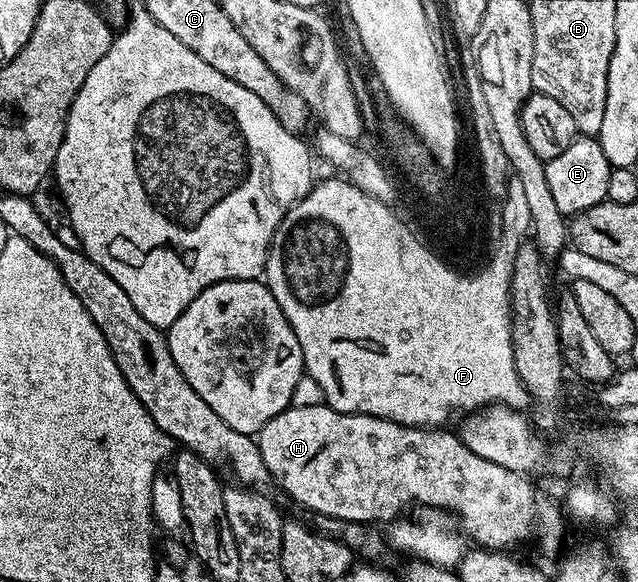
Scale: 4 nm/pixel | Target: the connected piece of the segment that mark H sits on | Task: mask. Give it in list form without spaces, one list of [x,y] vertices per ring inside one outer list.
[[[323,403],[319,406],[299,406],[298,408],[290,406],[283,409],[275,418],[271,418],[271,422],[267,422],[262,426],[259,435],[256,437],[256,441],[257,445],[261,447],[263,460],[269,470],[270,477],[276,480],[277,476],[278,482],[281,483],[282,490],[285,491],[295,503],[302,504],[305,508],[310,508],[313,514],[317,516],[330,516],[331,518],[339,518],[340,520],[350,520],[351,522],[372,525],[374,522],[377,522],[373,520],[396,521],[408,513],[405,511],[407,511],[412,504],[425,504],[421,506],[429,510],[440,510],[442,513],[452,514],[455,517],[456,523],[459,525],[460,531],[464,533],[472,543],[473,540],[477,543],[474,545],[480,546],[482,549],[509,550],[512,549],[509,548],[512,544],[521,544],[524,540],[534,540],[547,555],[555,555],[554,557],[556,557],[558,553],[562,551],[562,549],[560,550],[561,539],[565,536],[565,524],[567,525],[566,517],[563,515],[558,501],[556,504],[555,501],[548,500],[548,498],[529,481],[532,479],[530,479],[526,473],[507,470],[503,466],[495,466],[495,462],[487,462],[487,458],[479,458],[479,454],[475,454],[475,450],[468,448],[456,431],[445,431],[449,430],[446,430],[444,427],[412,428],[406,424],[396,424],[395,422],[384,420],[378,416],[364,416],[363,414],[355,414],[354,412],[337,412],[329,407],[328,404]]]

